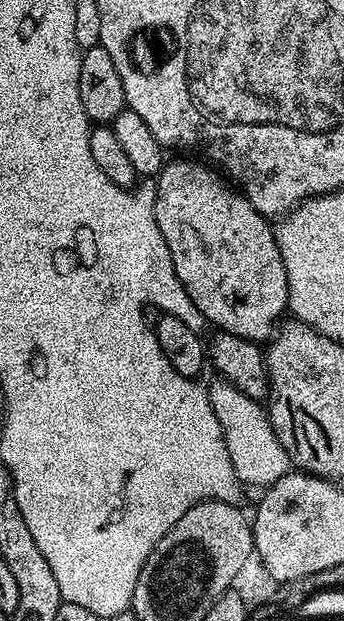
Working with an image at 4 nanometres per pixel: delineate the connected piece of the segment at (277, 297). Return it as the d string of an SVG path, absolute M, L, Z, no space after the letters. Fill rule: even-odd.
M169 160L155 178L155 224L159 224L163 240L167 240L173 276L181 281L187 296L191 296L191 304L203 312L210 327L218 326L218 331L258 344L268 343L282 321L281 313L284 315L289 305L287 268L283 268L274 227L269 227L270 219L259 213L240 189L230 185L216 169L205 166Z

